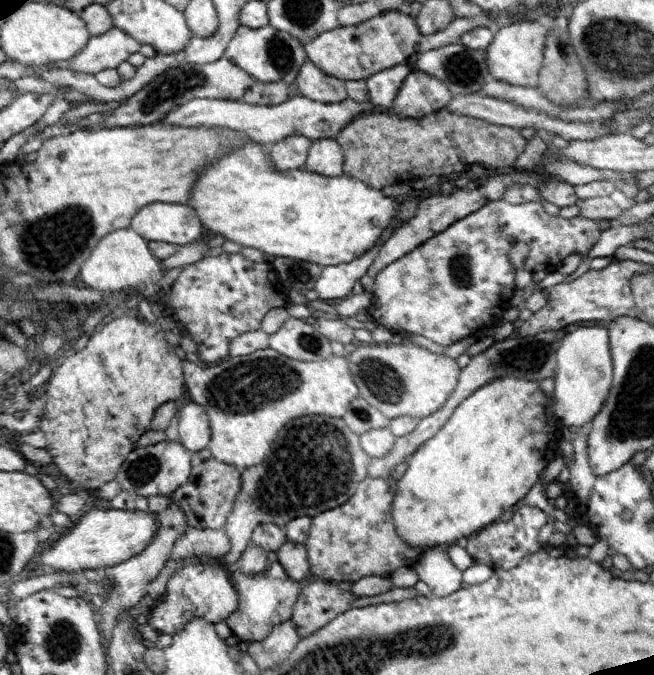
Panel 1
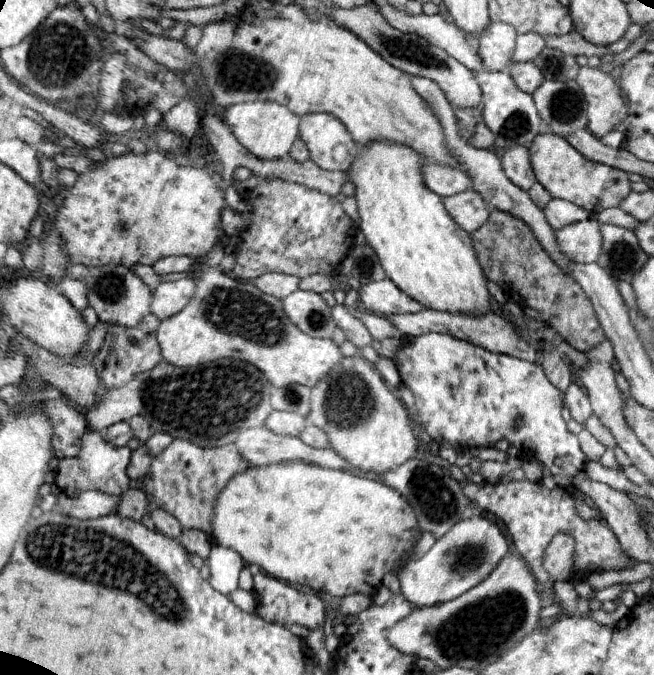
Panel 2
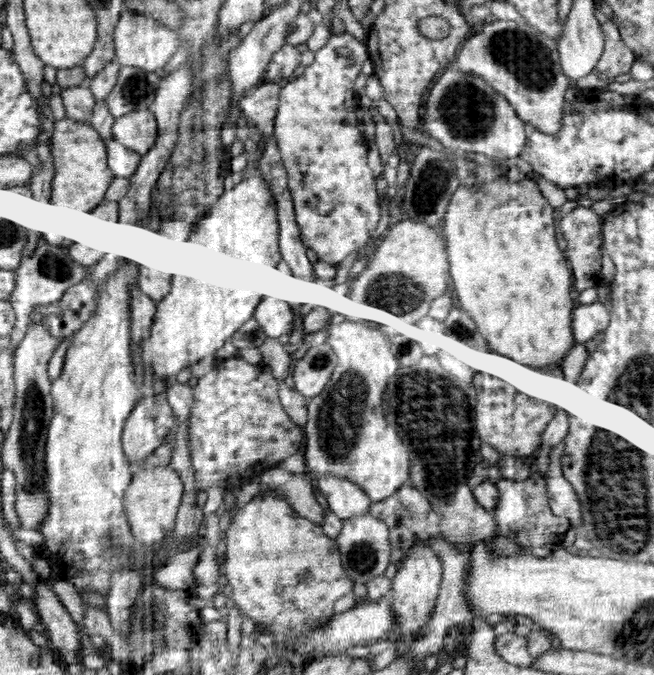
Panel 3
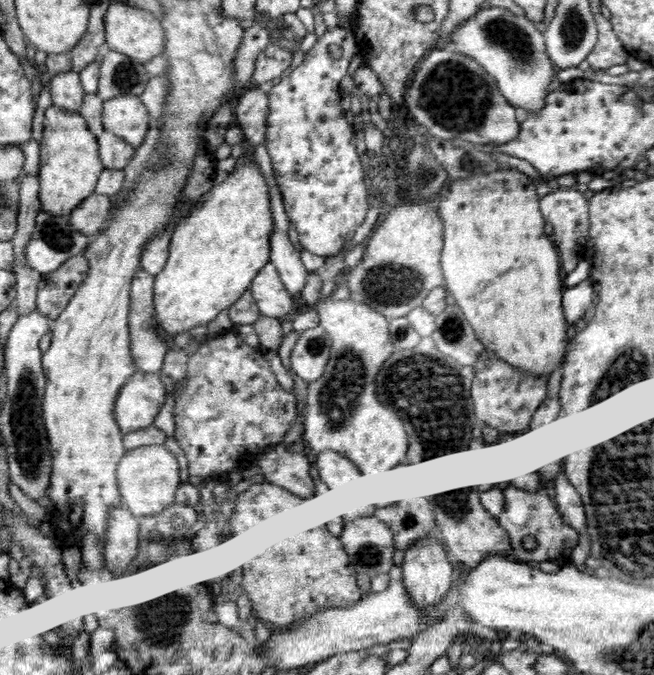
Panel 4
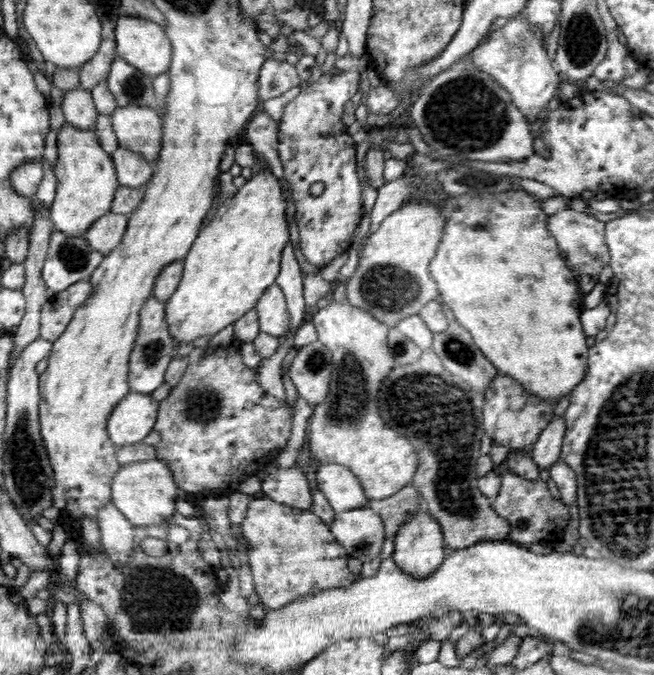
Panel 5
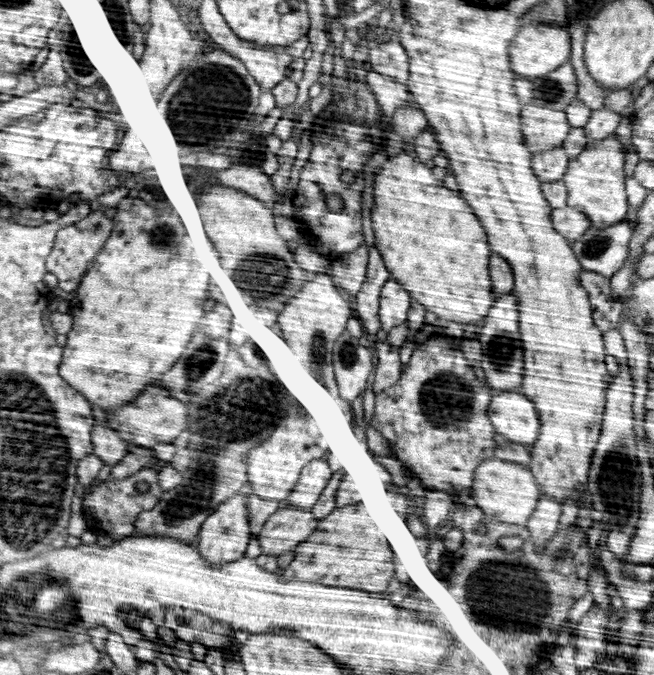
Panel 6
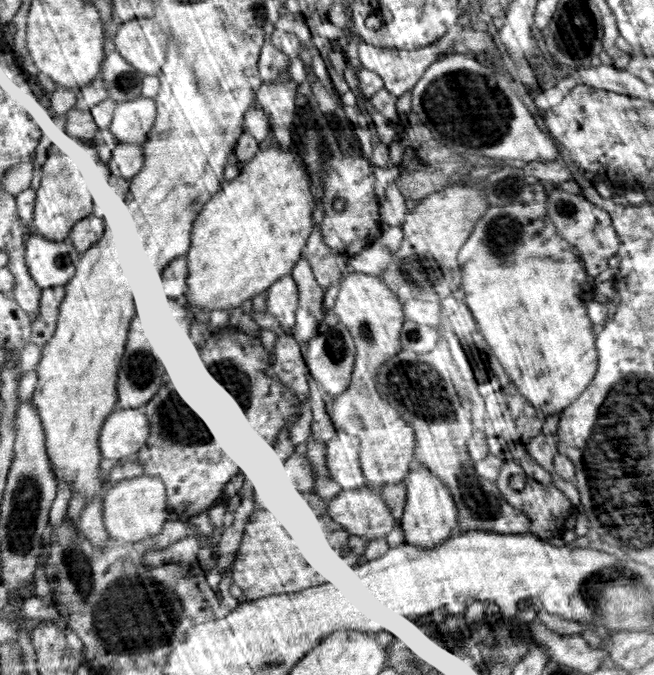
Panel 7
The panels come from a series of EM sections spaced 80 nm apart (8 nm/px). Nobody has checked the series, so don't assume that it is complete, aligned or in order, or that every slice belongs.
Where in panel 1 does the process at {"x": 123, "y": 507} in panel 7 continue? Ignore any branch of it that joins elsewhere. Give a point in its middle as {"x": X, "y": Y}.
{"x": 123, "y": 261}

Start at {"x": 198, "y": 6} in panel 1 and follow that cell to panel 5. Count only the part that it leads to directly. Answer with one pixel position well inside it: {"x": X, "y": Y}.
{"x": 1, "y": 311}

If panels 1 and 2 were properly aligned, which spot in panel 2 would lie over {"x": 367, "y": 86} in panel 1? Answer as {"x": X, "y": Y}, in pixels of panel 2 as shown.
{"x": 546, "y": 201}

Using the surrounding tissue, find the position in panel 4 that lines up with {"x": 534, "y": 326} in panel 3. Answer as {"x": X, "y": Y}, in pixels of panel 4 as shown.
{"x": 523, "y": 315}

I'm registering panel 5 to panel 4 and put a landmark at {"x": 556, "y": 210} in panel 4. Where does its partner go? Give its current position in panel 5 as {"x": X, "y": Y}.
{"x": 571, "y": 233}

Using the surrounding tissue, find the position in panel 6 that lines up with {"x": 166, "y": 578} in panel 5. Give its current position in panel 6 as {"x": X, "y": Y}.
{"x": 497, "y": 574}

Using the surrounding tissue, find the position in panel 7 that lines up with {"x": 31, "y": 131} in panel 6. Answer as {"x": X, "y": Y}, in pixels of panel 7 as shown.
{"x": 633, "y": 116}

